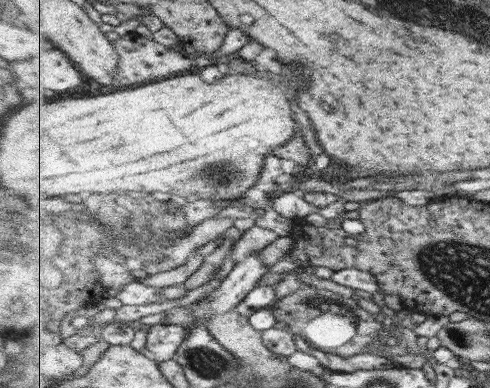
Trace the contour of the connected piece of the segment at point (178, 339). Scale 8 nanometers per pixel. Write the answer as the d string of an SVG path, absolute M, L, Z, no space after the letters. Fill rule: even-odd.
M157 324L147 332L144 351L159 364L176 358L179 346L192 334L188 328L175 324Z

